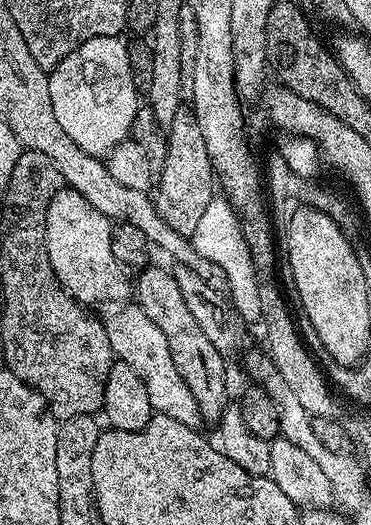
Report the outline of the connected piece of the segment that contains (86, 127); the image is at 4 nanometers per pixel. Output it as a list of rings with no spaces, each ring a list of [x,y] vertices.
[[[116,35],[90,37],[48,72],[55,118],[63,133],[88,155],[108,156],[130,138],[133,130],[139,94],[132,84],[128,46],[123,40]]]

